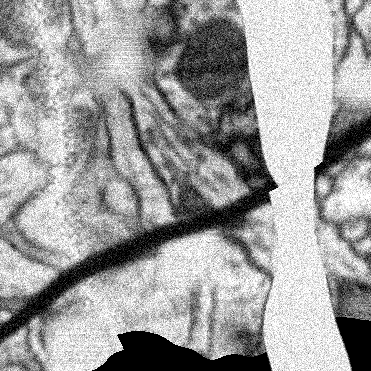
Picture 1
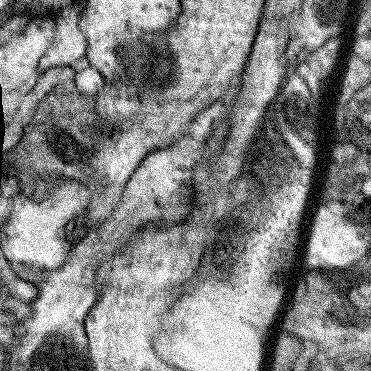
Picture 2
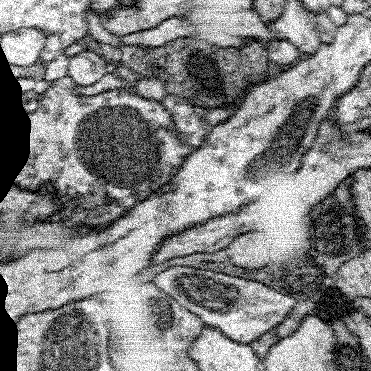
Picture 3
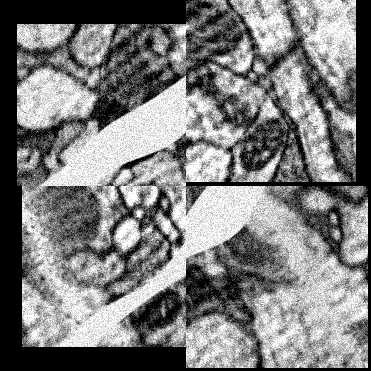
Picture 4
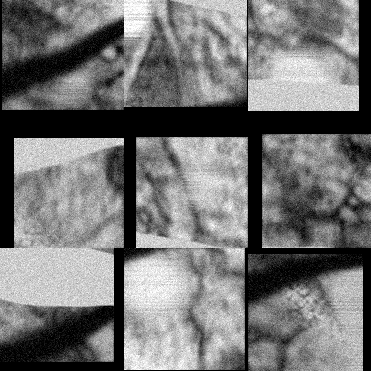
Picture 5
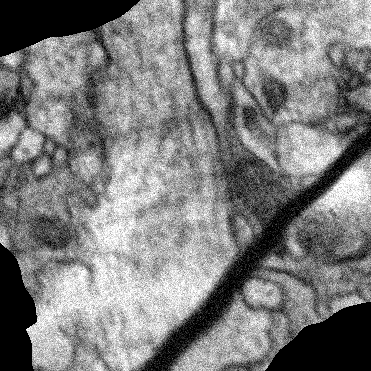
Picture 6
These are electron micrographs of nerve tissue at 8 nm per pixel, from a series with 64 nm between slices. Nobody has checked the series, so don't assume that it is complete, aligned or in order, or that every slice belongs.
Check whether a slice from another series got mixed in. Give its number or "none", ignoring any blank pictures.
none

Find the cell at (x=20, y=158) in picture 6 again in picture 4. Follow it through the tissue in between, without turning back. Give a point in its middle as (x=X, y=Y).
(x=136, y=186)

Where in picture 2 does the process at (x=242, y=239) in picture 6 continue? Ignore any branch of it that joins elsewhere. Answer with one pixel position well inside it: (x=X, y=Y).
(x=239, y=189)

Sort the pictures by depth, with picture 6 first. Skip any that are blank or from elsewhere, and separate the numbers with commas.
6, 5, 2, 4, 1, 3

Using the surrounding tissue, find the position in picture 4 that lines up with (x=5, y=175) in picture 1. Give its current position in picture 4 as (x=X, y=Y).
(x=189, y=159)

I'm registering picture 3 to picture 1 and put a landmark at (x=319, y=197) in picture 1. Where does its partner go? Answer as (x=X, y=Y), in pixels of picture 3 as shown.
(x=295, y=56)

